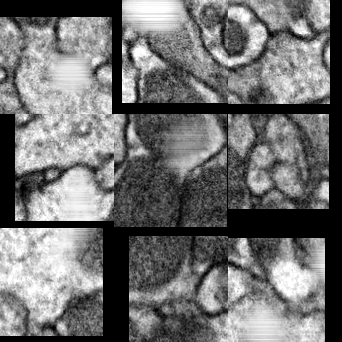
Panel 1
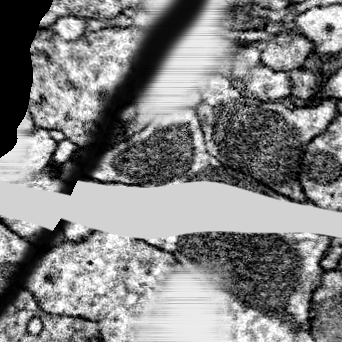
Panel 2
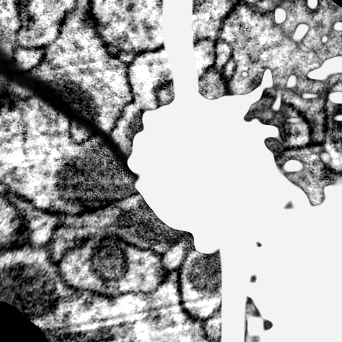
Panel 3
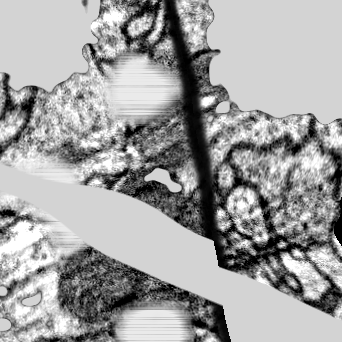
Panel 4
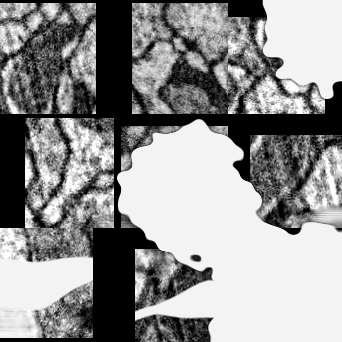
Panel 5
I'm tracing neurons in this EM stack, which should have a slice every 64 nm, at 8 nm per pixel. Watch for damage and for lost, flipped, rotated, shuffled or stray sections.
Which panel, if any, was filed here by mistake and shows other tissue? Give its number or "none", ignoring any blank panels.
none

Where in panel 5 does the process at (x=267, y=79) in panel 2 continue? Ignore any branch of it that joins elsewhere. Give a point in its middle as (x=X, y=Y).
(x=13, y=37)

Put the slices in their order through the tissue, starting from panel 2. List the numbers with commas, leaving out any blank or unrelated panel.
2, 1, 4, 3, 5

